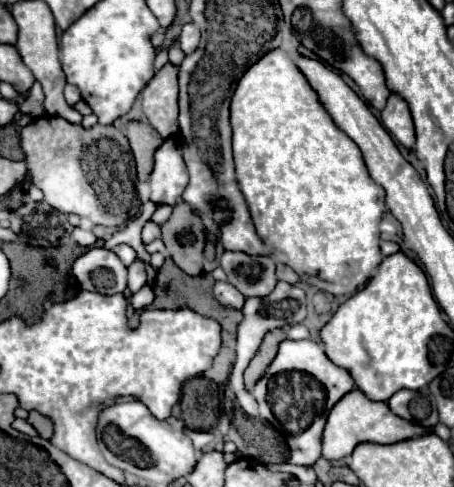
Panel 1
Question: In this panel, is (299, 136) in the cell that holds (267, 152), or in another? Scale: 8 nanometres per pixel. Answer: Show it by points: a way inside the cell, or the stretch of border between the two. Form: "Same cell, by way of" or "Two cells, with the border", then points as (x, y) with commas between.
Same cell, by way of (269, 150), (282, 153)

